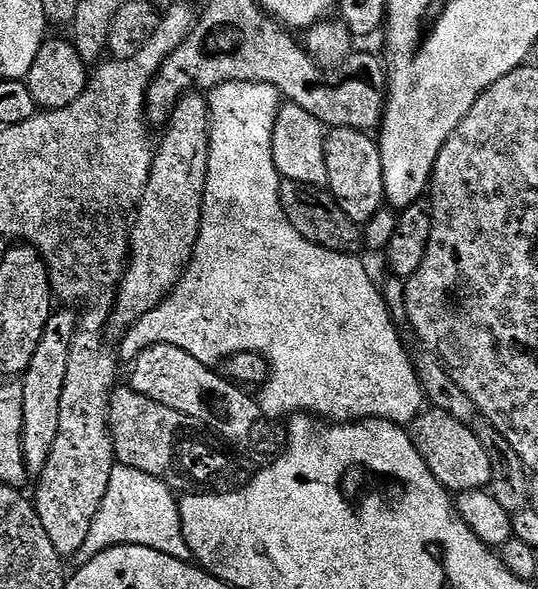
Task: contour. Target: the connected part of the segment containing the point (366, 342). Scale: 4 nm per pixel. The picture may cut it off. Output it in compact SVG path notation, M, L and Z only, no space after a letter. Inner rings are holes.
M231 81L208 92L207 98L209 101L209 168L207 169L203 209L201 210L201 228L193 256L169 298L163 300L151 313L141 317L137 323L133 323L124 332L125 340L121 343L121 351L119 350L120 358L124 362L126 359L127 364L133 365L140 354L144 350L150 349L151 346L173 345L191 354L203 365L216 368L218 364L229 359L235 353L243 353L244 351L259 353L269 362L269 380L263 384L259 391L261 394L261 399L259 395L259 411L266 420L281 418L284 420L286 417L294 415L312 415L318 419L335 423L355 423L362 419L386 419L398 425L412 424L422 414L427 400L417 376L414 360L411 355L409 359L408 353L405 352L405 343L401 340L402 332L393 322L392 313L389 311L388 305L385 304L382 288L378 284L373 284L368 269L357 260L359 258L356 254L341 254L313 244L307 238L300 236L298 230L288 221L287 215L283 211L283 205L280 204L283 180L275 169L275 161L273 160L273 130L277 115L283 106L283 96L271 85Z

